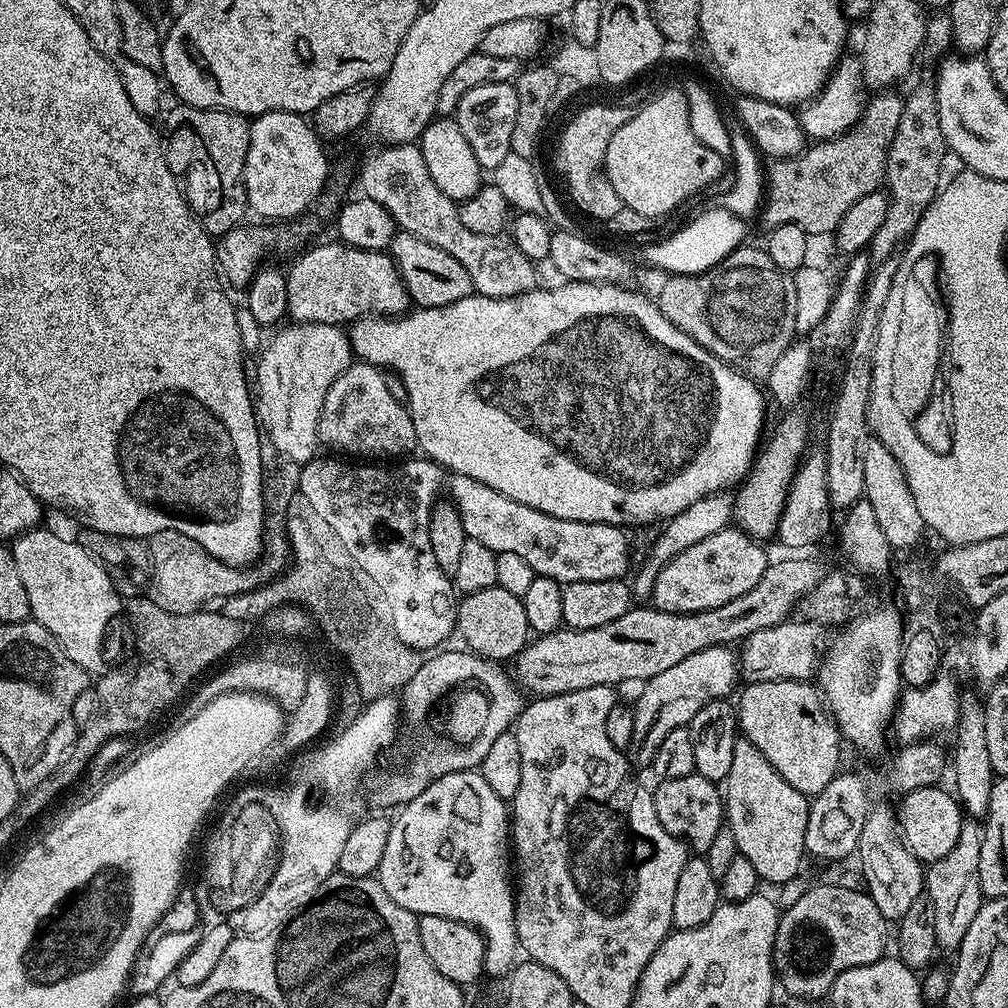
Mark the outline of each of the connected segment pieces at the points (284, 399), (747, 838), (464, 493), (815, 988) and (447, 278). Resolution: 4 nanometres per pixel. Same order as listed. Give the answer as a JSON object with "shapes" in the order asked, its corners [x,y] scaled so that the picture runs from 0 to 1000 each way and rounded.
{"shapes":[[[[293,319],[287,322],[287,325],[279,324],[279,329],[256,353],[262,359],[258,366],[258,410],[276,446],[301,462],[314,451],[313,443],[319,440],[315,431],[316,413],[324,388],[350,362],[351,350],[346,330],[338,322]]],[[[731,733],[728,740],[728,756],[724,756],[724,768],[716,776],[717,803],[720,819],[728,827],[730,844],[740,850],[744,859],[750,861],[750,866],[760,878],[775,879],[795,868],[794,856],[800,852],[798,828],[800,827],[803,791],[797,790],[764,756],[760,756],[758,749],[743,734]]],[[[449,471],[447,495],[456,507],[458,522],[462,522],[465,536],[478,538],[478,542],[486,542],[493,550],[500,548],[504,552],[513,552],[518,559],[533,571],[550,573],[558,580],[569,577],[597,577],[598,575],[614,575],[623,563],[623,536],[619,533],[620,525],[609,520],[593,518],[573,518],[562,514],[550,514],[538,506],[530,506],[530,502],[522,502],[518,498],[510,498],[510,494],[502,494],[502,490],[494,490],[486,482],[474,478],[470,474]]],[[[833,877],[803,880],[792,895],[774,905],[770,920],[768,964],[786,988],[820,989],[826,974],[844,960],[866,956],[883,937],[882,914],[867,899],[860,884],[848,885]]],[[[400,228],[394,229],[389,236],[387,253],[402,282],[405,295],[413,306],[446,304],[458,296],[469,293],[470,287],[466,280],[466,272],[462,272],[458,260],[442,252],[442,248],[435,248],[435,244],[427,244],[427,240],[419,240],[419,236],[411,232]]]]}

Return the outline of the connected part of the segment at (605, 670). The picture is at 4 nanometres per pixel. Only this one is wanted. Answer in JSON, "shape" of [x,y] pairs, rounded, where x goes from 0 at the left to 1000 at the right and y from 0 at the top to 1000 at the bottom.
{"shape":[[[774,556],[771,560],[769,557],[763,559],[754,576],[744,585],[740,585],[736,593],[728,593],[728,597],[720,597],[720,601],[708,605],[669,609],[658,607],[649,601],[628,601],[621,609],[617,609],[617,613],[609,613],[609,617],[601,617],[601,621],[593,621],[589,625],[573,625],[560,621],[554,627],[541,627],[533,630],[512,650],[511,678],[521,688],[528,687],[524,688],[535,692],[581,685],[585,681],[616,681],[615,679],[621,678],[622,675],[644,675],[649,673],[649,669],[657,669],[657,665],[665,665],[665,661],[679,656],[684,649],[692,649],[692,645],[729,640],[748,629],[748,625],[760,625],[783,614],[791,606],[794,592],[806,587],[808,581],[812,581],[812,577],[817,574],[818,570],[819,563],[810,556]]]}

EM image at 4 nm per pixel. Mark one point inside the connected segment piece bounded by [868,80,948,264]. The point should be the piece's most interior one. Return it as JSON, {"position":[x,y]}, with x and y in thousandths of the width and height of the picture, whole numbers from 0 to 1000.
{"position":[908,160]}

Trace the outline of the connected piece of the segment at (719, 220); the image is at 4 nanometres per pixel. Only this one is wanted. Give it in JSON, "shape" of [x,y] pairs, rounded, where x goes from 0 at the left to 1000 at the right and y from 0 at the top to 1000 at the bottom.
{"shape":[[[710,204],[694,213],[687,220],[671,229],[667,234],[651,242],[643,242],[636,246],[636,258],[664,273],[683,274],[686,271],[696,271],[719,258],[724,251],[739,241],[739,217]]]}

